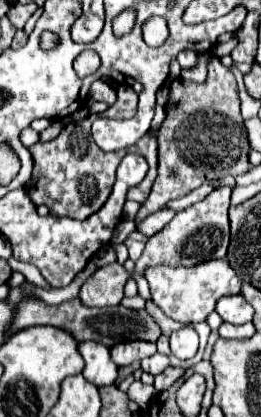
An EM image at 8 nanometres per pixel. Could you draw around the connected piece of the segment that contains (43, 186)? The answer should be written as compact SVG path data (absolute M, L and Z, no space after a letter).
M87 116L83 122L71 122L65 126L61 134L45 144L33 144L29 148L33 156L33 174L25 184L25 192L29 194L33 204L49 206L53 216L67 216L75 220L85 220L95 214L109 198L115 184L115 170L121 158L129 152L139 152L149 162L149 190L157 176L157 138L145 136L137 144L119 150L119 152L103 152L91 138L91 122L93 116Z

